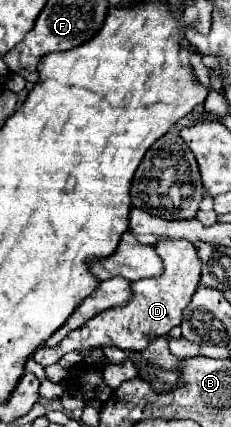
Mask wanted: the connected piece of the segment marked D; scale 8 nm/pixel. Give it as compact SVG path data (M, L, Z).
M162 241L156 245L156 253L164 261L164 273L156 279L140 279L132 283L134 297L128 307L116 307L110 311L98 313L86 325L72 331L58 347L40 347L32 359L42 367L58 363L66 353L82 353L98 347L118 347L118 349L136 349L142 351L156 337L168 335L168 331L182 323L182 311L192 301L192 295L200 281L200 259L196 247L190 241Z

